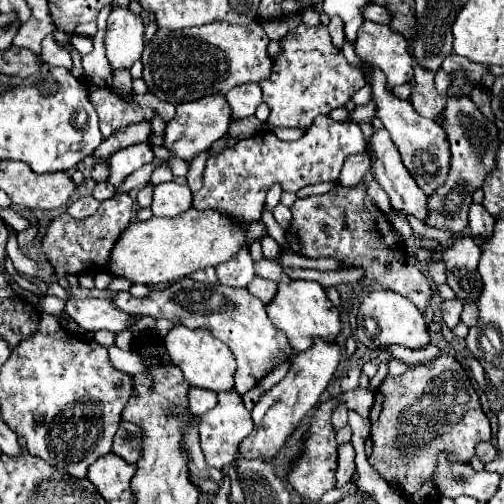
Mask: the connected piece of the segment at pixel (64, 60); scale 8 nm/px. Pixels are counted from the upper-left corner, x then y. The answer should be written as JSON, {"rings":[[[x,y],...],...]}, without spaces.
{"rings":[[[48,35],[48,37],[42,41],[42,59],[44,59],[46,63],[50,63],[50,65],[72,69],[72,57],[70,57],[70,53],[56,43],[54,35]]]}

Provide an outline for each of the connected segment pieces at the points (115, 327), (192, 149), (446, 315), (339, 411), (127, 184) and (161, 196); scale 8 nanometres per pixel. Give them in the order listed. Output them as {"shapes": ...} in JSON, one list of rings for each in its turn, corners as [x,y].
{"shapes":[[[[70,299],[66,301],[66,313],[84,331],[124,331],[128,329],[130,315],[120,313],[108,299]]],[[[216,93],[210,97],[202,97],[200,101],[190,101],[176,107],[176,117],[166,125],[164,145],[176,153],[176,157],[188,161],[196,153],[206,151],[212,143],[222,139],[228,133],[228,125],[232,121],[232,109],[226,101],[226,95]]],[[[454,299],[454,301],[442,303],[442,319],[450,329],[460,323],[460,313],[462,313],[462,301]]],[[[338,403],[338,405],[334,407],[334,413],[332,413],[332,425],[334,425],[336,431],[338,431],[342,425],[348,423],[348,415],[346,415],[346,413],[348,413],[348,407],[346,407],[346,405],[340,405],[340,403]]],[[[155,157],[152,161],[152,165],[146,165],[144,169],[138,169],[134,173],[130,174],[124,182],[116,187],[116,192],[129,192],[133,188],[142,188],[149,183],[152,171],[156,168],[156,165],[160,163],[160,160]]],[[[174,181],[154,187],[152,193],[152,213],[154,217],[176,217],[192,207],[192,191],[188,185],[178,185]]]]}

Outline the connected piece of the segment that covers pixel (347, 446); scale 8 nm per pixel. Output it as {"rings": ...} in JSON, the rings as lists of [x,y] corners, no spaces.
{"rings":[[[344,443],[342,447],[338,447],[338,471],[336,471],[338,487],[346,485],[352,479],[352,477],[346,477],[346,475],[352,475],[354,469],[356,469],[354,457],[356,457],[356,451],[354,451],[352,443]]]}

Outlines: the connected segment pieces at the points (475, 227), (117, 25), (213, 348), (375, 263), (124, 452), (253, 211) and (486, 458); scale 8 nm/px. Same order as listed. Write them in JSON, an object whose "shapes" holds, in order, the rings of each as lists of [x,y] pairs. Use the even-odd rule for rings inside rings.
{"shapes":[[[[472,203],[470,211],[468,211],[468,231],[472,235],[474,241],[482,241],[488,239],[492,229],[494,229],[494,217],[486,211],[484,205],[480,203]]],[[[112,7],[106,31],[106,55],[114,69],[130,69],[144,49],[144,23],[130,9]]],[[[174,325],[170,333],[164,337],[166,349],[172,357],[172,361],[184,371],[186,381],[192,387],[202,387],[210,391],[230,391],[234,385],[234,373],[236,373],[236,357],[228,349],[228,345],[216,341],[208,329],[188,329],[184,325]]],[[[338,185],[324,195],[296,199],[290,209],[294,219],[286,231],[286,239],[294,253],[310,259],[338,257],[338,261],[346,267],[364,267],[366,277],[376,279],[382,287],[404,295],[420,311],[428,307],[428,301],[434,295],[432,283],[416,267],[408,267],[402,261],[404,245],[400,237],[394,233],[386,215],[366,197],[362,185],[352,189]],[[386,265],[390,265],[390,269]]],[[[122,421],[114,437],[112,453],[120,455],[128,463],[136,463],[140,457],[140,429],[136,429],[136,425],[132,423]]],[[[316,117],[312,129],[298,141],[280,141],[270,131],[260,131],[244,141],[238,141],[236,147],[224,149],[206,163],[204,185],[194,195],[194,207],[204,211],[212,209],[220,215],[228,215],[238,225],[248,225],[258,221],[264,209],[266,193],[272,185],[282,185],[282,191],[300,191],[306,185],[336,181],[344,157],[352,153],[364,153],[366,141],[360,127],[350,123],[338,123],[332,117]]],[[[482,441],[476,445],[476,455],[484,461],[484,463],[490,463],[494,457],[496,457],[496,447],[490,443],[490,441]]]]}

